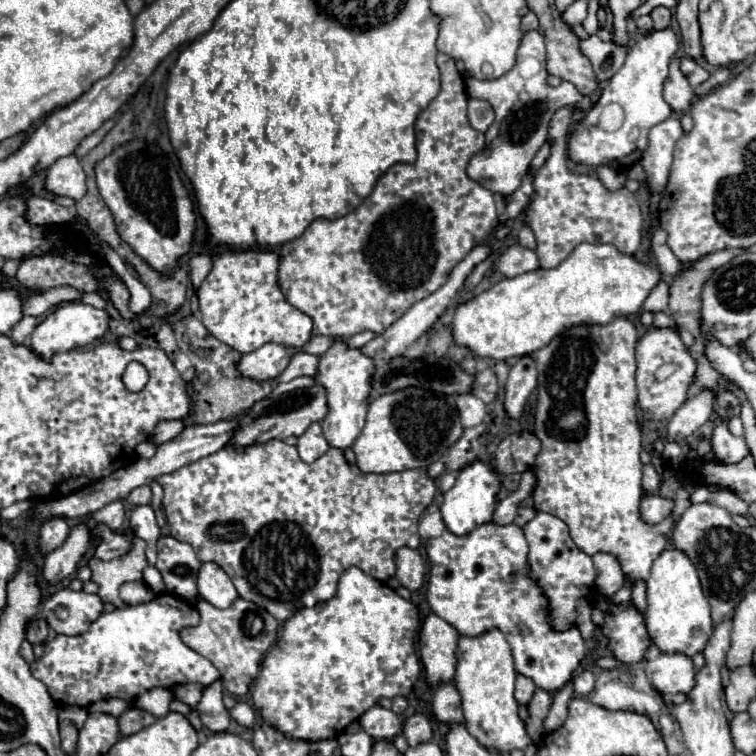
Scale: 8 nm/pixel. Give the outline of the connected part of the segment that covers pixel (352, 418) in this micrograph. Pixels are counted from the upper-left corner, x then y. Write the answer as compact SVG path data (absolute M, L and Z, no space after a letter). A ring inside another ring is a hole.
M338 339L320 357L318 373L314 377L296 377L290 383L278 383L272 397L280 395L280 393L294 391L294 389L300 389L300 387L322 385L326 389L326 397L328 397L328 415L320 423L322 431L324 431L324 437L332 447L346 449L346 447L350 447L354 443L354 439L358 437L358 433L362 431L362 427L366 423L368 399L370 399L370 391L372 391L374 371L376 371L376 363L374 363L372 357L364 355L360 349L348 347L348 343L344 339Z

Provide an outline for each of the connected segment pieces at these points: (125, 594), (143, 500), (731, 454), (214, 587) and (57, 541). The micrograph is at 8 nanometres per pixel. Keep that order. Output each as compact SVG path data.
M128 581L120 587L120 597L126 605L138 605L154 599L152 589L144 581Z
M148 485L134 489L134 491L126 497L126 501L132 503L132 505L146 505L146 503L150 503L150 499L152 499L152 491L150 491Z
M722 421L712 431L712 451L716 453L718 461L734 463L734 461L740 461L742 457L746 457L748 447L746 447L744 437L732 435L728 429L728 423Z
M202 563L198 571L198 593L218 609L226 609L238 597L234 583L216 563Z
M50 517L42 523L42 531L40 531L40 547L44 553L50 553L52 549L56 549L58 545L62 545L62 541L68 537L68 523L62 517Z

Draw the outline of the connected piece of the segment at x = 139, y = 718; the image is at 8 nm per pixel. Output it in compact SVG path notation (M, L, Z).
M130 707L126 709L120 717L118 717L118 727L120 727L120 733L122 735L132 735L132 733L138 733L140 729L152 725L156 721L154 715L146 713L144 709L138 709L138 707Z

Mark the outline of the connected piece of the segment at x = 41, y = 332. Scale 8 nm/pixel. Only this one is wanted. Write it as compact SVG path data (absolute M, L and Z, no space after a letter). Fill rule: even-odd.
M70 303L66 307L60 307L60 309L54 309L52 313L48 313L48 317L34 329L30 347L44 359L50 359L52 353L86 347L86 345L102 339L104 333L108 331L108 323L110 323L110 315L106 309L96 309L96 307L84 305L84 303Z

